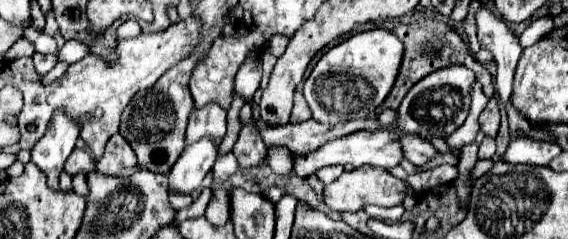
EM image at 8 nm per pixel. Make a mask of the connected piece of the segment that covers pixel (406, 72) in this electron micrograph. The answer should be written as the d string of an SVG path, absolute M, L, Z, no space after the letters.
M422 20L422 22L412 22L412 24L406 24L406 26L398 26L394 28L394 34L404 42L404 60L402 60L402 66L400 66L400 74L396 78L396 84L392 88L392 92L388 94L388 98L382 102L380 110L376 112L382 112L382 108L398 108L402 98L406 96L406 92L418 82L422 80L426 74L442 68L442 66L450 66L450 64L464 64L468 66L470 70L474 70L476 78L480 80L482 88L484 88L484 94L488 98L492 98L496 94L494 90L494 84L492 84L492 74L472 58L470 50L466 48L466 44L462 42L462 38L444 22L440 20Z

